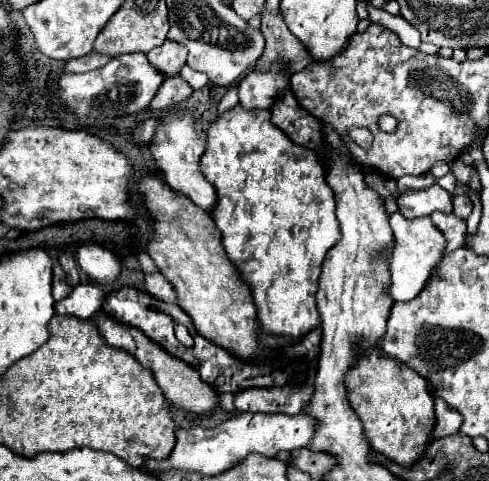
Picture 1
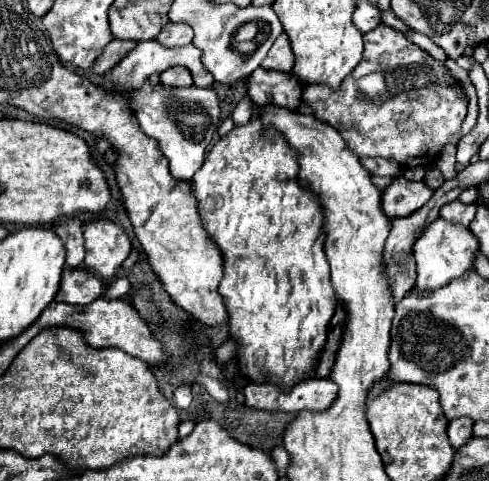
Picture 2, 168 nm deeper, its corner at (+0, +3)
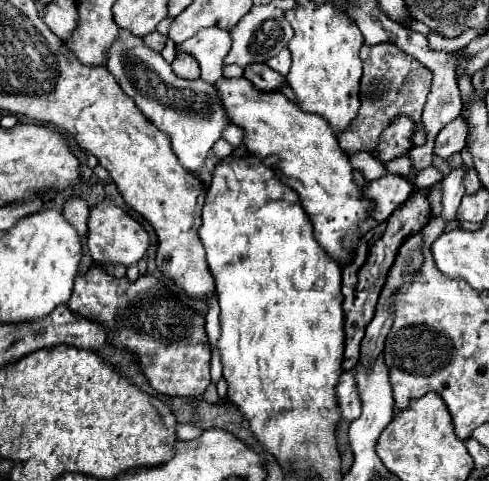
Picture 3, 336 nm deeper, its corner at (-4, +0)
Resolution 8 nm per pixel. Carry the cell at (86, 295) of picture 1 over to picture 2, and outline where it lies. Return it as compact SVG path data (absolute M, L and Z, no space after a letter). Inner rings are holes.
M115 279L115 281L109 283L109 287L105 289L103 297L107 297L107 299L117 299L117 297L123 297L127 291L129 291L129 281L127 281L127 279Z

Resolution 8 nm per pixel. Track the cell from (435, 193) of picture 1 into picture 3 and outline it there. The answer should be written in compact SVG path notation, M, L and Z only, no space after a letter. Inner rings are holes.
M385 174L383 178L377 178L363 188L363 198L375 204L371 210L371 218L375 218L377 222L385 222L413 192L415 188L403 176Z

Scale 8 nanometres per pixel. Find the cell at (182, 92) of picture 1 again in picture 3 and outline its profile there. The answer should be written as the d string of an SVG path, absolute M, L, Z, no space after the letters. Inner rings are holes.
M177 54L177 58L173 60L173 70L181 78L199 78L199 64L195 62L195 58L191 58L191 54Z

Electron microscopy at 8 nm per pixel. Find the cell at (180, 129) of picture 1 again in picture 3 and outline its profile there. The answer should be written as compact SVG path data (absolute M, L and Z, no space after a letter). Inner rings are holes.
M119 28L119 38L115 38L111 50L107 50L107 70L117 78L121 90L135 100L141 112L161 132L171 136L171 146L179 162L189 172L197 172L207 158L207 152L229 124L215 86L201 78L183 80L175 76L171 64L165 62L159 52L147 48L143 38L135 38L135 34L123 28Z

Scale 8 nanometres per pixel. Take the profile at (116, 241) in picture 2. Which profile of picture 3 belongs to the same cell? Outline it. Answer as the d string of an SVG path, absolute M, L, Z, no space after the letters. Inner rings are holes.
M103 200L91 210L87 246L89 246L89 254L91 254L93 262L131 266L131 264L137 264L145 256L149 244L151 244L151 240L149 240L149 234L145 232L145 228L135 218L131 218L127 210L119 208L111 200Z

